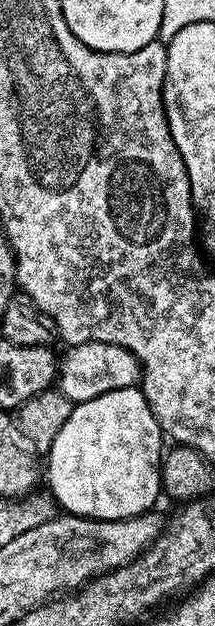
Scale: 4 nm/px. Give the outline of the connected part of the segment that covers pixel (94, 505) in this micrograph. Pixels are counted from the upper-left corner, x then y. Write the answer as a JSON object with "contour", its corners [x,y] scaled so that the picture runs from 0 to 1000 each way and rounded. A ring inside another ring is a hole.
{"contour":[[[665,620],[493,625],[493,631],[456,631],[456,637],[340,645],[326,669],[288,676],[270,701],[251,701],[214,725],[219,780],[256,805],[274,812],[284,807],[298,812],[284,815],[316,823],[433,826],[442,832],[526,832],[684,819],[721,808],[707,805],[753,794],[744,744],[772,717],[763,704],[772,706],[772,698],[744,671],[726,668],[716,657],[698,657],[698,644],[679,644]]]}

